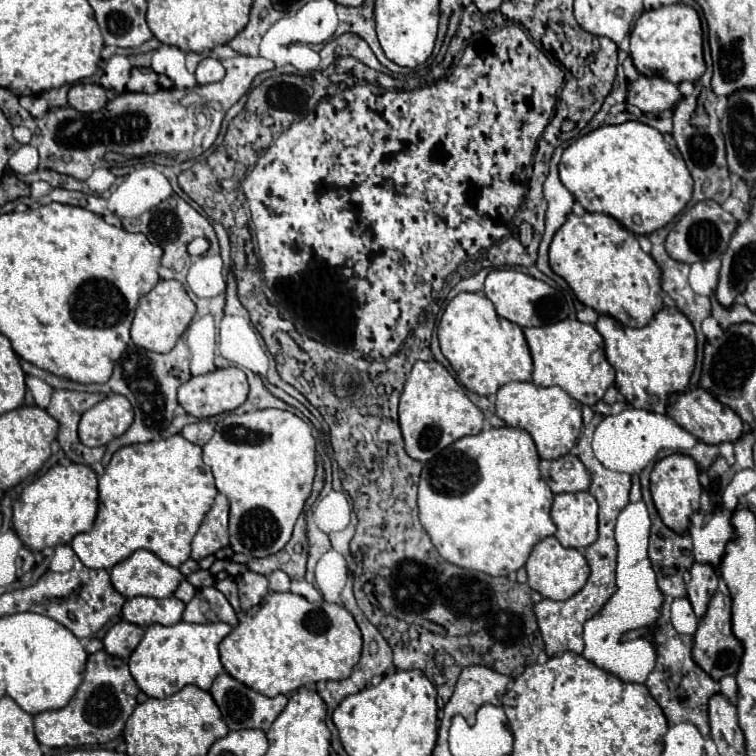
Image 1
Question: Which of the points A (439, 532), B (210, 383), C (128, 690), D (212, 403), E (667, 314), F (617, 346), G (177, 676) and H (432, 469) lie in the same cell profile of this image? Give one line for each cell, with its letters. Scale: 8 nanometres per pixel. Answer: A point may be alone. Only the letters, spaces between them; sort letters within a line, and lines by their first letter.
A H
B D
C
E F
G

